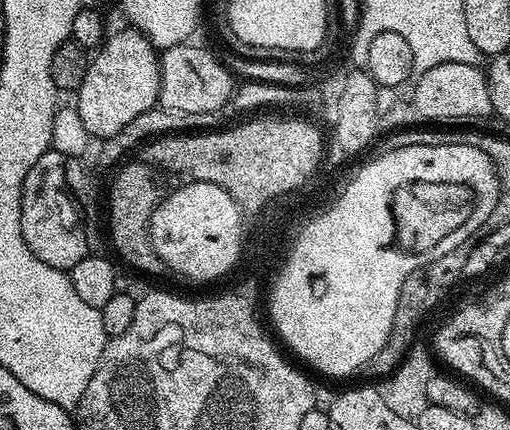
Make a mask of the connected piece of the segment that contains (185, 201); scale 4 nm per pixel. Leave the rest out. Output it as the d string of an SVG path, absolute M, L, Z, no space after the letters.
M183 182L176 192L160 199L151 219L151 244L164 265L180 272L187 280L215 280L235 268L235 249L244 244L245 225L235 199L224 188L209 182Z

